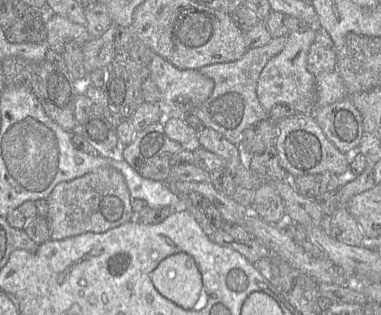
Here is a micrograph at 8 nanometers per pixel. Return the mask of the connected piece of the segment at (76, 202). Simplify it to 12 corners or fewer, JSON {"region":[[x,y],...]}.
{"region":[[100,167],[46,198],[50,239],[135,218],[125,178]]}

